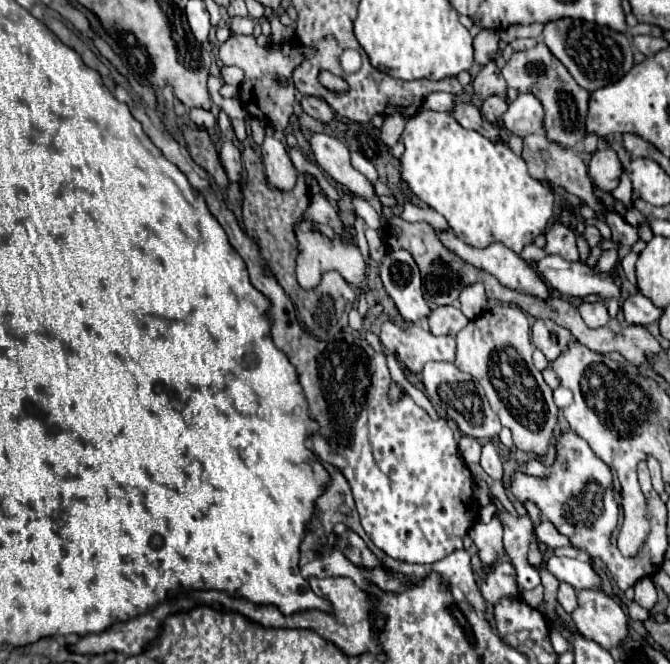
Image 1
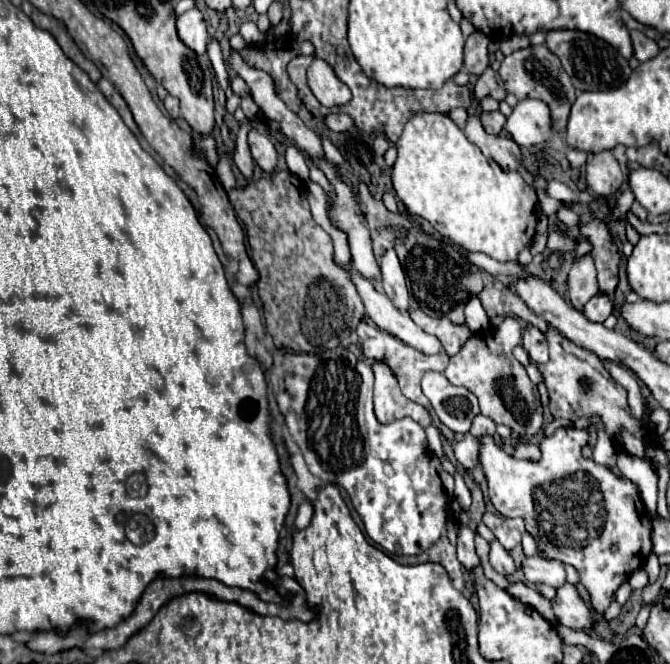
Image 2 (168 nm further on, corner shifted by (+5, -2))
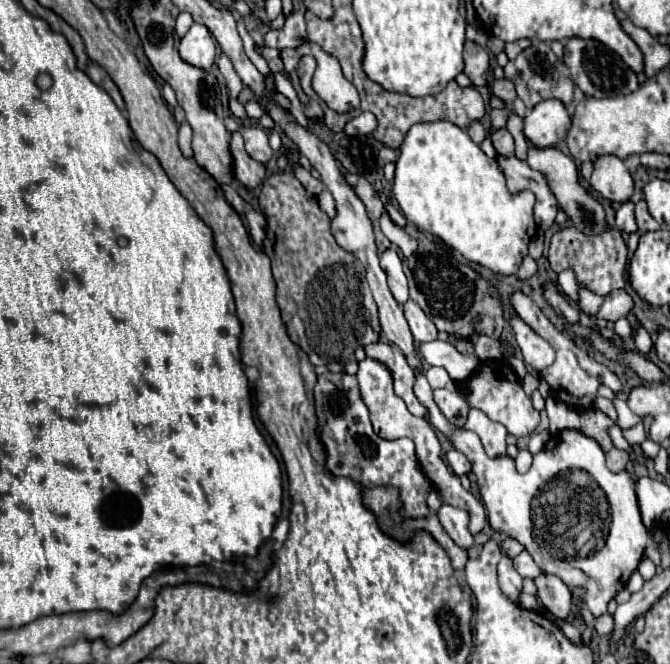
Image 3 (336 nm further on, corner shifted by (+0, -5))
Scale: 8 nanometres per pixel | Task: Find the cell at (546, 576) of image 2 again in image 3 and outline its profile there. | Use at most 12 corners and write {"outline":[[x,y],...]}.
{"outline":[[526,551],[514,557],[514,567],[522,577],[536,579],[544,571]]}

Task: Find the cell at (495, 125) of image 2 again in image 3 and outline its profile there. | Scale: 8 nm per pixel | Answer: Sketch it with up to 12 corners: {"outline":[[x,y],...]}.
{"outline":[[508,129],[492,131],[494,149],[500,155],[514,153]]}

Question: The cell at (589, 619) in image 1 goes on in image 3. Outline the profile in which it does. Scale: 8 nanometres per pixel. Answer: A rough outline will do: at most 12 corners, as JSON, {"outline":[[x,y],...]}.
{"outline":[[556,575],[534,579],[542,605],[558,619],[572,613],[572,591]]}

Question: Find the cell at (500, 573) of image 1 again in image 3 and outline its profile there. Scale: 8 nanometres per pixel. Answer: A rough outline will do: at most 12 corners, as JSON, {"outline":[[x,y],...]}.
{"outline":[[444,503],[438,519],[458,547],[476,545],[468,511]]}

